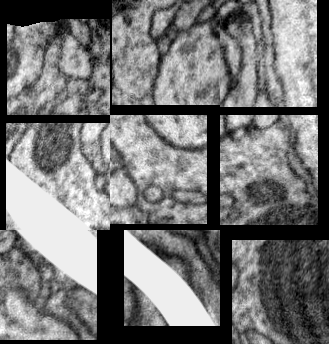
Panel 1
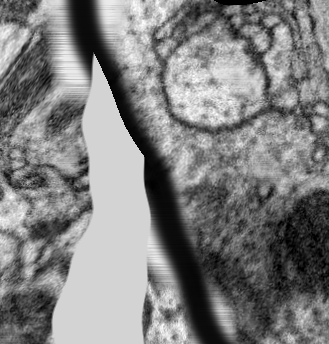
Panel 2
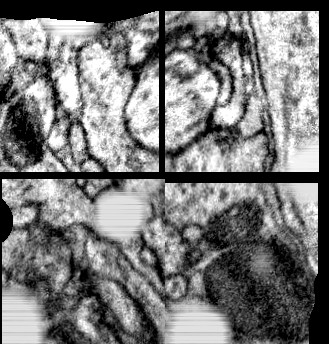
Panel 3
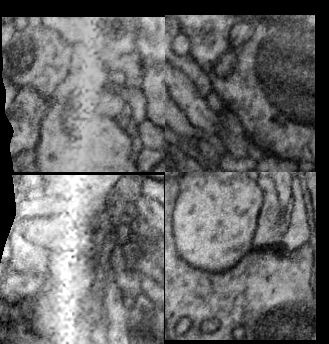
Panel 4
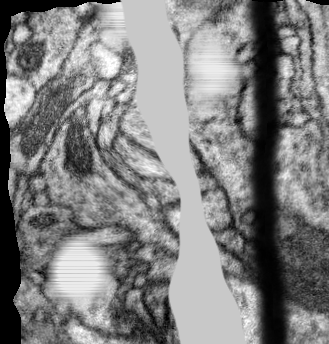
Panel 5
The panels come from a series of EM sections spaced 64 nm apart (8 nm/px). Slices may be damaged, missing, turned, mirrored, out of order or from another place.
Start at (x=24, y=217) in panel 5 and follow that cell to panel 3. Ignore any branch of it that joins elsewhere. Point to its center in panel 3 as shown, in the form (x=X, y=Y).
(x=14, y=250)

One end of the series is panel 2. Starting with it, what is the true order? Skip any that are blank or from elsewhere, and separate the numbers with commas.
2, 5, 1, 3, 4

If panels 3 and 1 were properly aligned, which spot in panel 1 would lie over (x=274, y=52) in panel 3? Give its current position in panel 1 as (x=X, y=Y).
(x=290, y=21)

